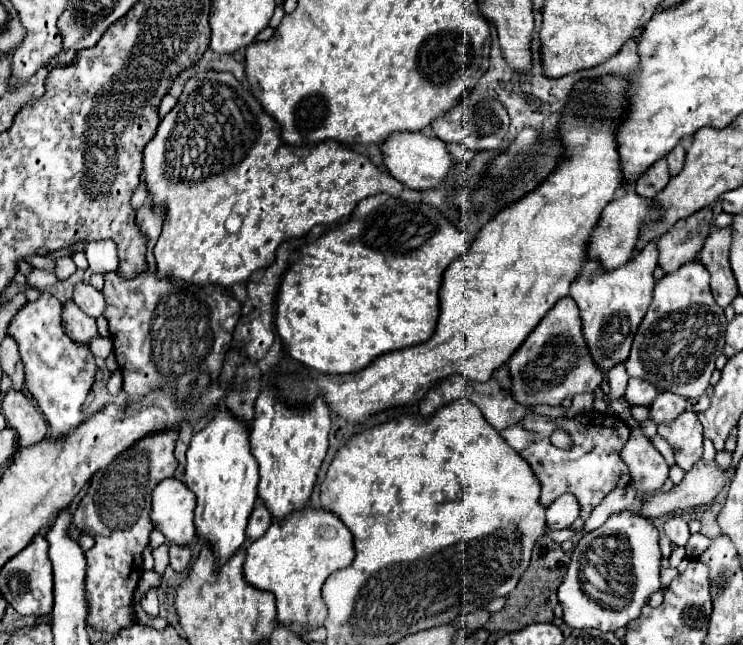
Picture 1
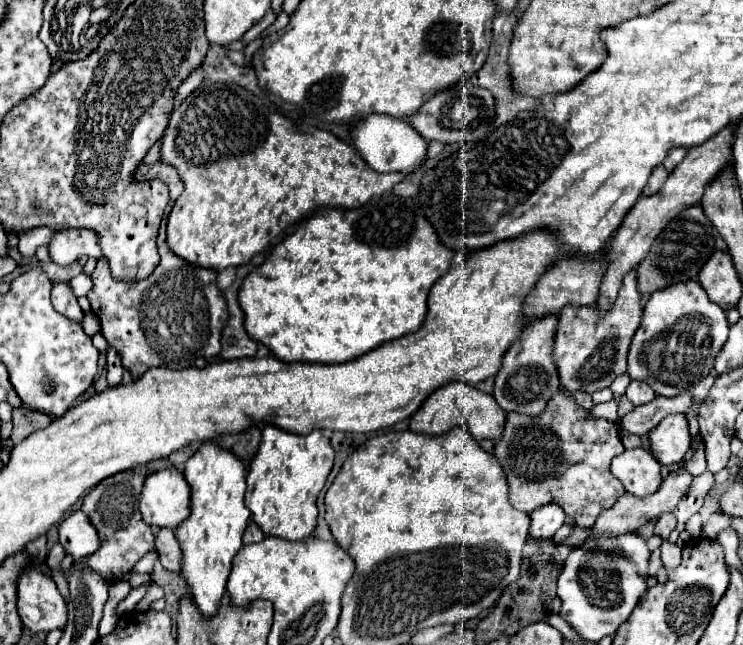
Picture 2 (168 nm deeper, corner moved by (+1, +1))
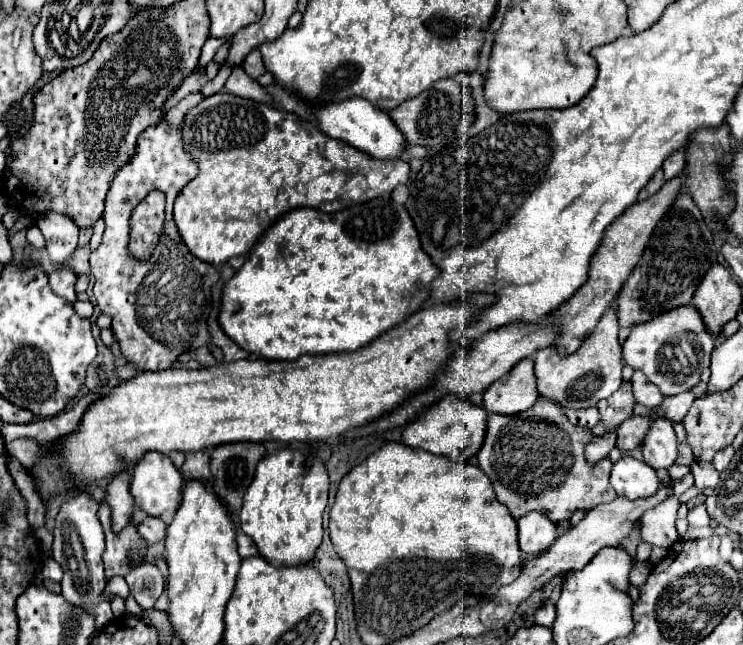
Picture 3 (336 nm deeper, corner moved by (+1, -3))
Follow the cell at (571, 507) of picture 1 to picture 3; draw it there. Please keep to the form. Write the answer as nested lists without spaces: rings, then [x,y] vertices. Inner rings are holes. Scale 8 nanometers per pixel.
[[[532,511],[518,519],[518,543],[524,553],[538,555],[556,541],[556,523],[540,511]]]

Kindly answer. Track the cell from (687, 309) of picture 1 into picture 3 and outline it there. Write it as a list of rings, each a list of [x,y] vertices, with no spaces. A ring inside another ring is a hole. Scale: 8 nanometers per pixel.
[[[676,307],[664,315],[656,315],[646,323],[638,323],[622,345],[624,363],[632,369],[640,369],[650,383],[654,383],[662,395],[680,395],[690,391],[706,367],[710,367],[710,355],[714,349],[714,335],[704,327],[704,319],[696,307]]]

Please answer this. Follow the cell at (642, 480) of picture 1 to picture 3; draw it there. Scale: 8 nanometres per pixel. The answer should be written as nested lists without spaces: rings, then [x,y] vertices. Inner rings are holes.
[[[624,455],[620,461],[614,463],[610,483],[618,495],[628,497],[628,499],[650,497],[662,485],[660,479],[656,477],[656,471],[648,467],[648,463],[628,457],[628,455]]]

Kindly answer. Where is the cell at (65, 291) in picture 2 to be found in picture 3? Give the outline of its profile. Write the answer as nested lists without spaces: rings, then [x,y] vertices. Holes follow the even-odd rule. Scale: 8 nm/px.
[[[62,269],[56,273],[50,273],[50,287],[56,295],[60,295],[66,303],[76,303],[76,291],[74,291],[74,283],[76,283],[76,275],[72,275],[72,271]]]

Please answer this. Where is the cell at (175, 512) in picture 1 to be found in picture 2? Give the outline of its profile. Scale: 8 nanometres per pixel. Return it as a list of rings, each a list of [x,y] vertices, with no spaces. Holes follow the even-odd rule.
[[[176,467],[154,471],[140,493],[140,513],[150,527],[176,527],[190,513],[190,487]]]

